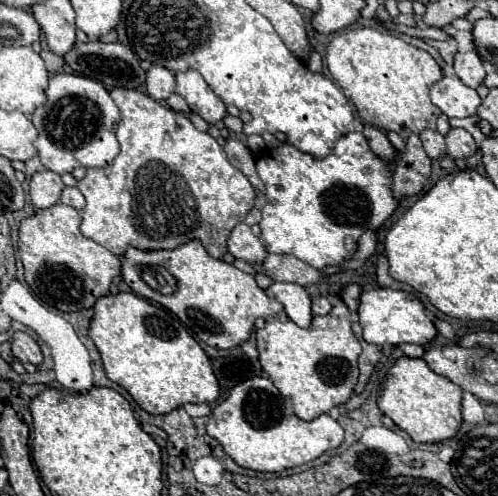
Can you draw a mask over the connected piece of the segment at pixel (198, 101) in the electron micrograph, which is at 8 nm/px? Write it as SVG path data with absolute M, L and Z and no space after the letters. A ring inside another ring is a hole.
M189 69L185 73L177 73L177 89L175 93L179 93L189 109L197 115L201 115L207 123L219 123L223 121L223 117L227 115L227 107L223 103L221 97L215 95L215 91L203 81L201 73L195 69Z

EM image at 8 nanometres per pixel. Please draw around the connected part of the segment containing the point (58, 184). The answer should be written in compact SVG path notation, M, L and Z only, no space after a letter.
M47 169L41 173L35 173L31 177L31 183L29 183L29 195L31 195L33 205L39 209L55 205L61 197L63 187L65 185L57 173L47 171Z

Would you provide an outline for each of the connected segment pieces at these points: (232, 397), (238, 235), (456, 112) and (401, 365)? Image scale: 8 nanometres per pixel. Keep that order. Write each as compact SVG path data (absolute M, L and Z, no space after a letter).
M251 377L237 383L225 401L213 407L207 433L221 443L225 453L241 467L253 471L279 473L295 465L317 459L327 449L335 449L343 441L341 425L327 413L313 421L303 421L293 413L291 401L285 399L271 379Z
M239 223L229 239L227 239L227 247L229 247L229 253L235 257L235 259L243 259L247 261L249 265L261 265L263 259L267 257L267 251L265 247L261 245L261 241L251 233L249 225L245 223Z
M443 77L431 87L431 101L447 117L473 117L481 105L475 89L467 87L459 77Z
M401 357L387 373L387 383L377 399L383 415L387 415L397 427L401 427L417 443L437 443L455 437L461 425L461 395L463 389L437 375L423 359Z

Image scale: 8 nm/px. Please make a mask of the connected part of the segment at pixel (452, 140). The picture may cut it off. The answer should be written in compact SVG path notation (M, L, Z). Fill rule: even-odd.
M451 129L445 135L445 143L447 143L447 153L451 157L471 157L477 151L475 139L465 129Z

